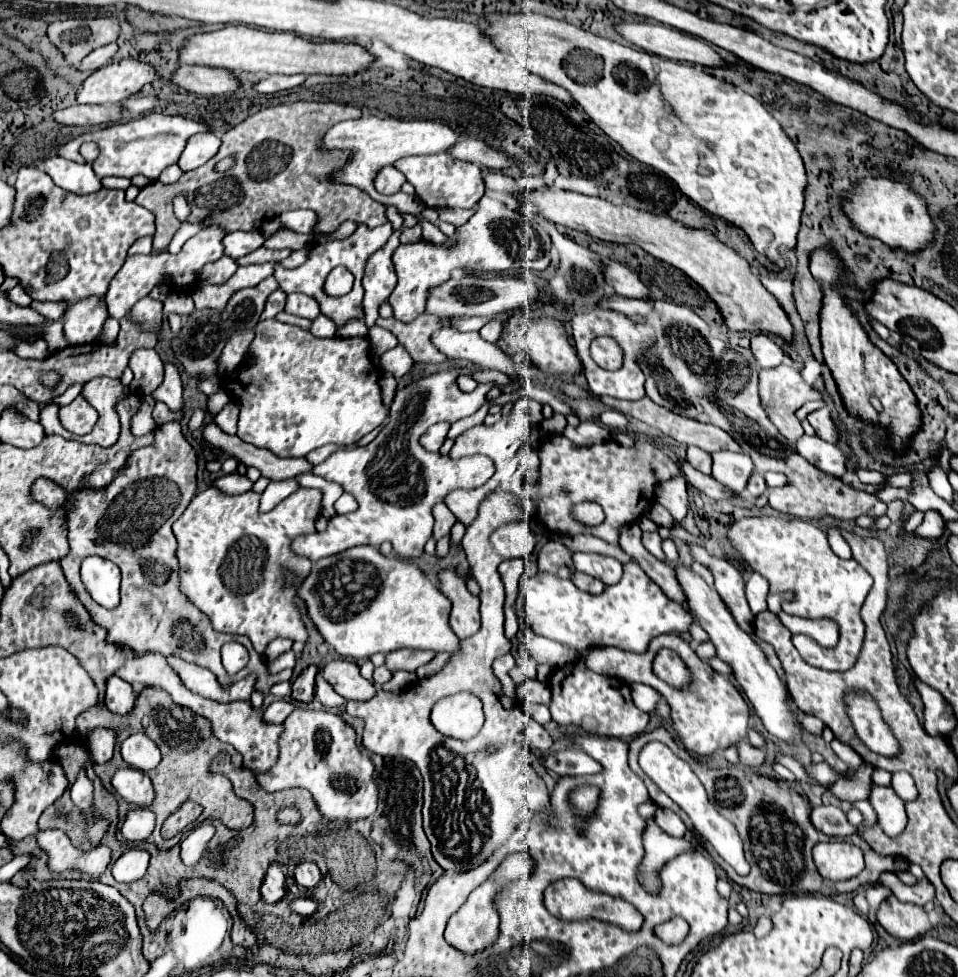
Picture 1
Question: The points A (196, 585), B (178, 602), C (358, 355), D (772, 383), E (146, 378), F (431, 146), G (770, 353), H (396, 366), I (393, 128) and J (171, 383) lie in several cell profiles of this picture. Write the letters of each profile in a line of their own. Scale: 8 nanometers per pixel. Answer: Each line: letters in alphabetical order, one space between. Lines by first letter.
A
B
C
D
E
F I
G
H
J

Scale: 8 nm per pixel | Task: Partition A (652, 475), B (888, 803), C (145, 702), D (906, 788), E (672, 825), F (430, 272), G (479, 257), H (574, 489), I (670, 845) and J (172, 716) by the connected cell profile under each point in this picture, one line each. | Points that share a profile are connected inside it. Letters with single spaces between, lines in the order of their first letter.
A H
B
C J
D
E
F G
I

